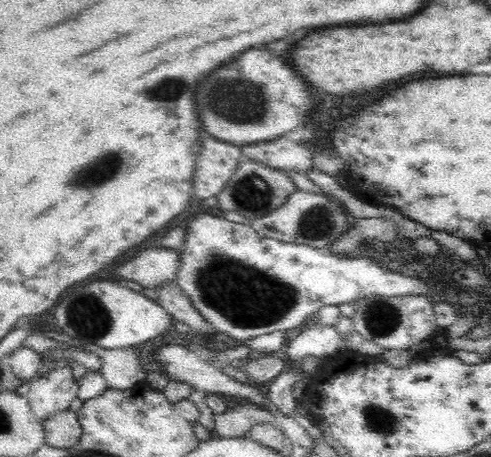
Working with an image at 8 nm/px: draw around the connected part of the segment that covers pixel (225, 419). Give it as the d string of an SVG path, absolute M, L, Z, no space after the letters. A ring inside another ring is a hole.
M252 402L243 403L221 414L214 414L214 427L211 430L218 433L219 437L235 438L247 435L248 430L257 423L274 425L275 417L259 408Z

